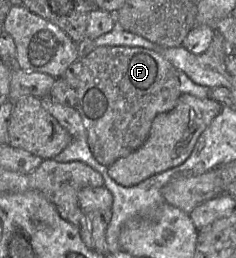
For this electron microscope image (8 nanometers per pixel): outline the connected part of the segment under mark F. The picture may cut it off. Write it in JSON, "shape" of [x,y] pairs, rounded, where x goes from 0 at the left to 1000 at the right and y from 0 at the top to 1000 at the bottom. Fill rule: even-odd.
{"shape":[[[415,178],[347,221],[339,314],[318,345],[322,426],[339,438],[369,512],[369,554],[407,620],[445,647],[589,578],[623,543],[653,457],[725,430],[763,372],[754,271],[674,205],[534,178]]]}

